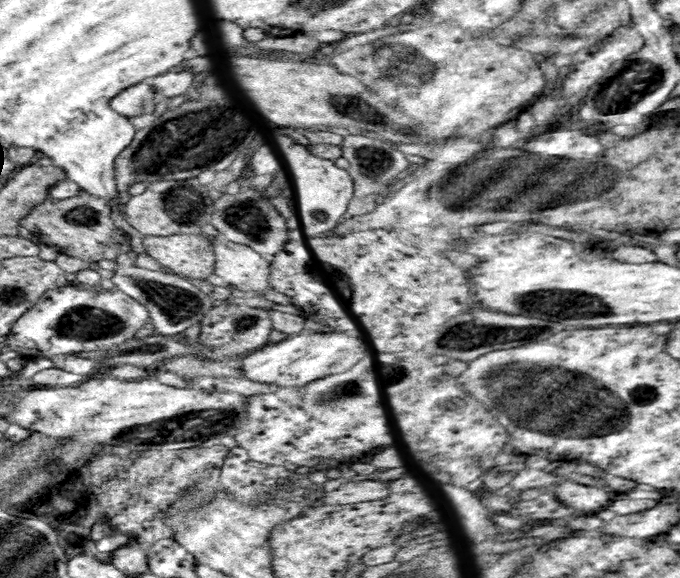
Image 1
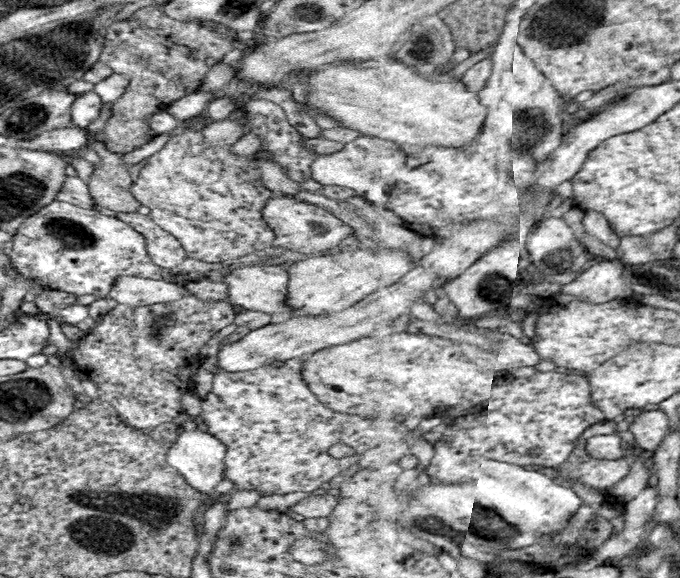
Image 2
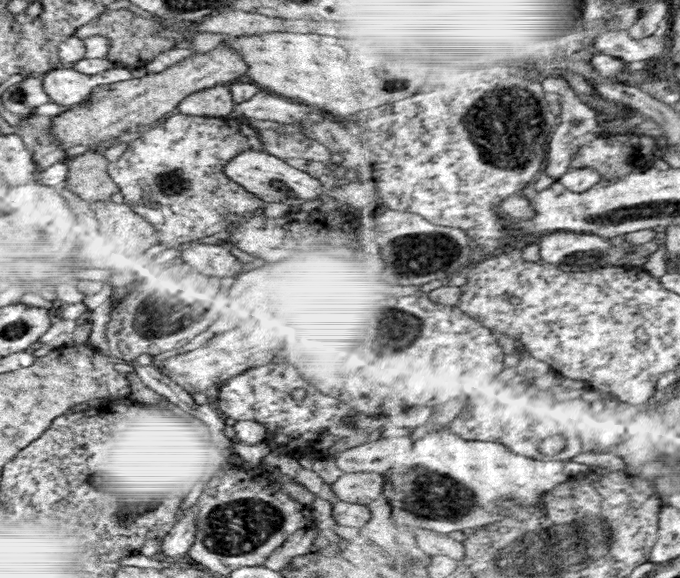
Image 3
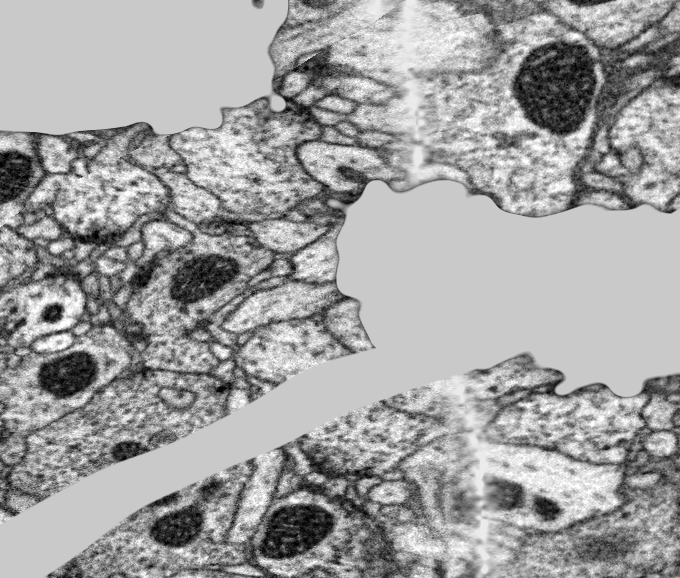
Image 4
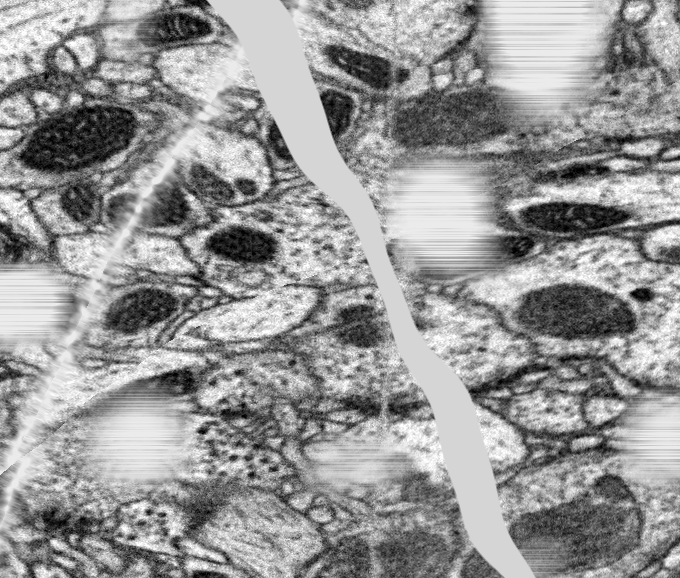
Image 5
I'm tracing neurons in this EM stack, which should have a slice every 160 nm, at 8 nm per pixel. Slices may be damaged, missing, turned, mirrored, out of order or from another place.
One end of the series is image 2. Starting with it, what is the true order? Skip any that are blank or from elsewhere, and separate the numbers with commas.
2, 4, 3, 5, 1

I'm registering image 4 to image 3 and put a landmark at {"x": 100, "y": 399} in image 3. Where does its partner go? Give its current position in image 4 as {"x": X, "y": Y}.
{"x": 136, "y": 372}

